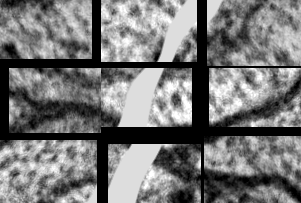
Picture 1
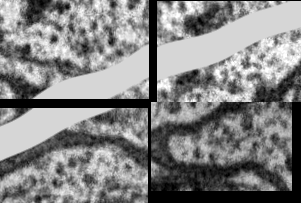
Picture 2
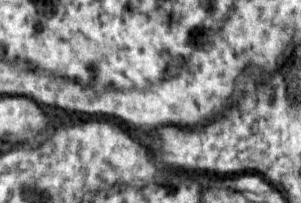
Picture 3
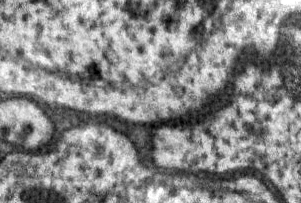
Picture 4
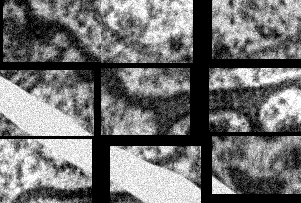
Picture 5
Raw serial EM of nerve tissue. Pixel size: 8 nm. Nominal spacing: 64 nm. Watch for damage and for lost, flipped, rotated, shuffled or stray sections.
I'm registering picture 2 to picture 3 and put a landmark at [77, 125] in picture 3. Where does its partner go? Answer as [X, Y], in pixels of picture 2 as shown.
[82, 148]

